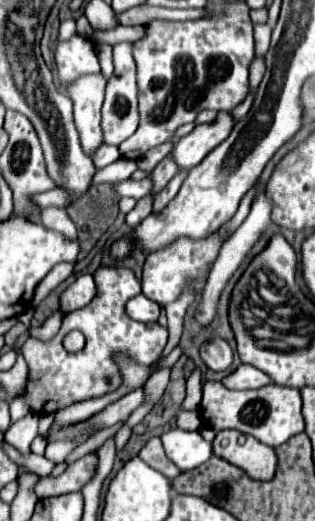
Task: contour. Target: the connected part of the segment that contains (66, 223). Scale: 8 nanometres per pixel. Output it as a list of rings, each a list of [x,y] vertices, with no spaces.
[[[46,208],[46,212],[42,212],[40,216],[40,222],[44,222],[44,226],[48,226],[50,230],[56,230],[58,234],[64,234],[66,238],[76,236],[76,226],[72,224],[64,208]]]

